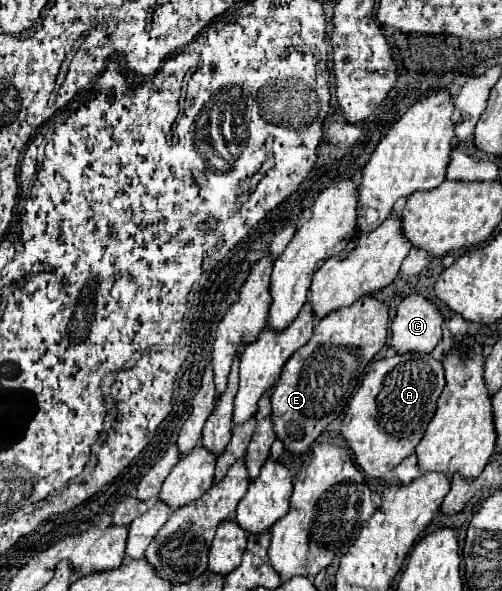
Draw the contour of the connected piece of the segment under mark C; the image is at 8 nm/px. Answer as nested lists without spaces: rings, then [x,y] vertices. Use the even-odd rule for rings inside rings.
[[[409,295],[401,301],[391,323],[391,345],[399,353],[423,351],[429,353],[441,339],[443,315],[423,295]]]

